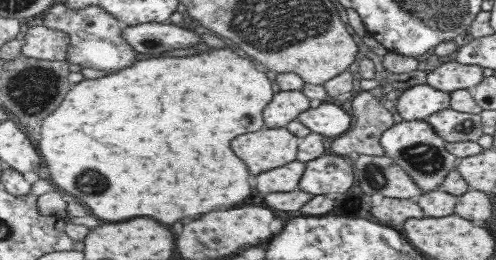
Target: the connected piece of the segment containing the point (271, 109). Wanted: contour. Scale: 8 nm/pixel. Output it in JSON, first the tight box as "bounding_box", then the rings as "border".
{"bounding_box":[262,90,312,129],"border":[[[301,90],[273,93],[272,99],[262,110],[263,127],[266,129],[285,127],[287,123],[296,120],[296,116],[312,105],[312,101],[304,97]]]}

